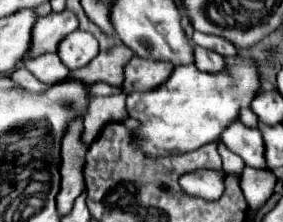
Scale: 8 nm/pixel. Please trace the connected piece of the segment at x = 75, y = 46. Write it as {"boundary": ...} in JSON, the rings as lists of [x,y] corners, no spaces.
{"boundary":[[[74,30],[58,44],[58,56],[68,70],[84,68],[98,54],[98,40],[84,30]]]}

